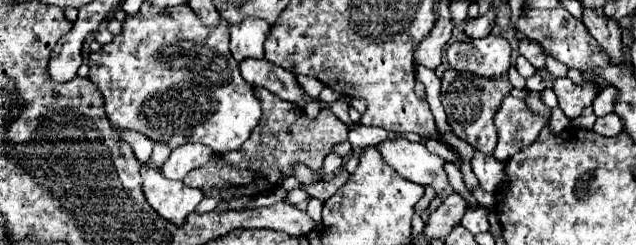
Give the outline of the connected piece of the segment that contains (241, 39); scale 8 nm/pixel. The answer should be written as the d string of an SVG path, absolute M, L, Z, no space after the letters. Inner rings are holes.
M245 18L241 24L229 24L231 52L237 62L245 58L263 58L263 42L269 34L269 24L257 18Z

